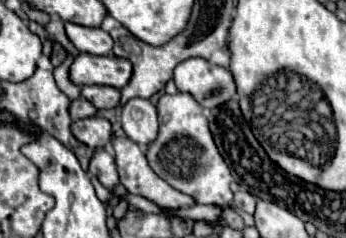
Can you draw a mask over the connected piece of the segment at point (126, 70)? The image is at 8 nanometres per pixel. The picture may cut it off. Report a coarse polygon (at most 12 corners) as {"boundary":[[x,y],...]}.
{"boundary":[[79,54],[71,80],[123,88],[133,66],[127,58]]}

